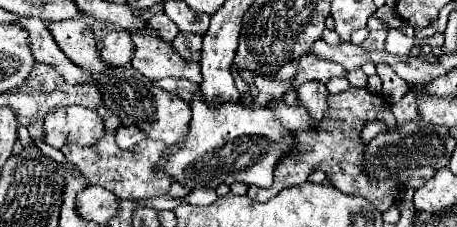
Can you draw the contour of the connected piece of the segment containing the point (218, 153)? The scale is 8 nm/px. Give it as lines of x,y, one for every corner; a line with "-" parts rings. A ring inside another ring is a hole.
199,93
191,101
193,119
189,123
189,133
181,143
167,147
165,155
155,167
155,173
171,177
175,183
183,185
187,191
197,187
217,189
223,185
233,185
237,181
245,185
269,187
273,183
275,165
287,157
291,151
301,149
297,133
287,129
271,107
247,107
241,103
227,103
219,111
203,107

